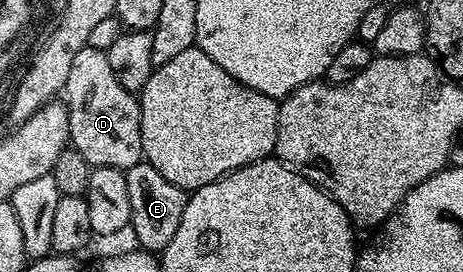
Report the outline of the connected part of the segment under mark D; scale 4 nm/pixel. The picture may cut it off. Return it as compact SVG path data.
M87 45L77 51L69 67L65 104L69 111L70 148L79 152L91 167L117 167L126 171L144 160L138 96L117 83L104 50Z

